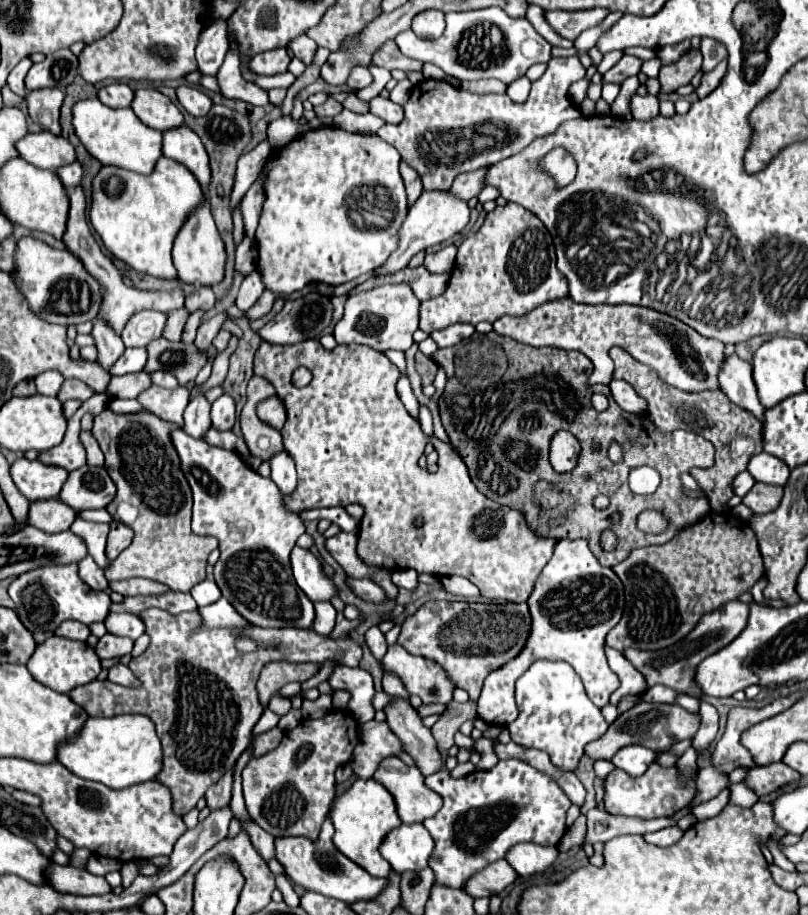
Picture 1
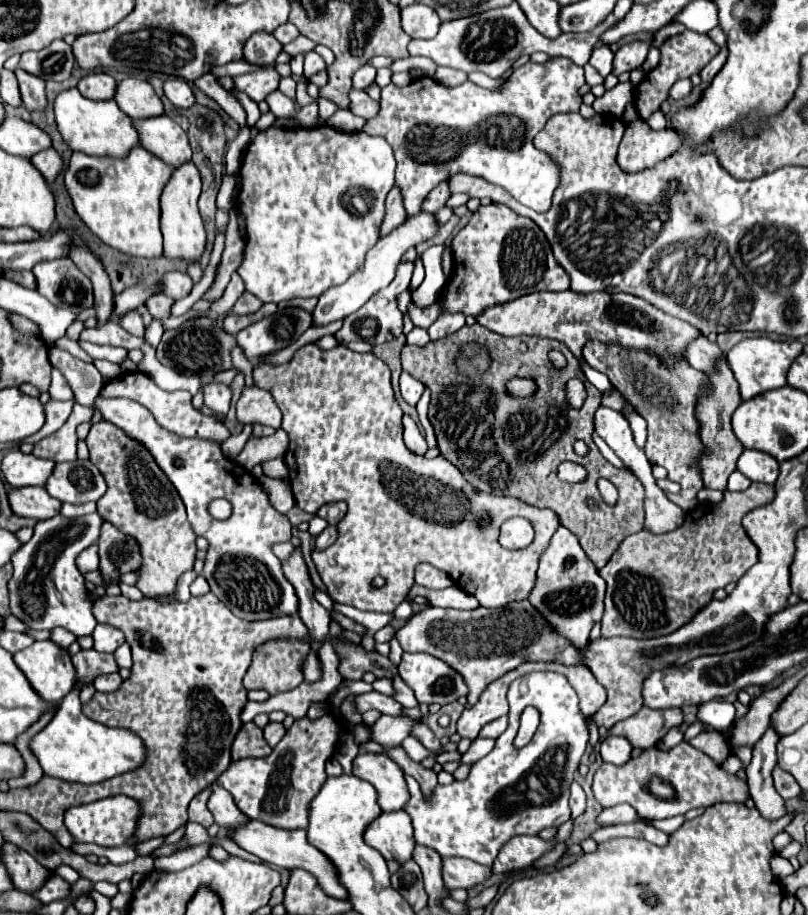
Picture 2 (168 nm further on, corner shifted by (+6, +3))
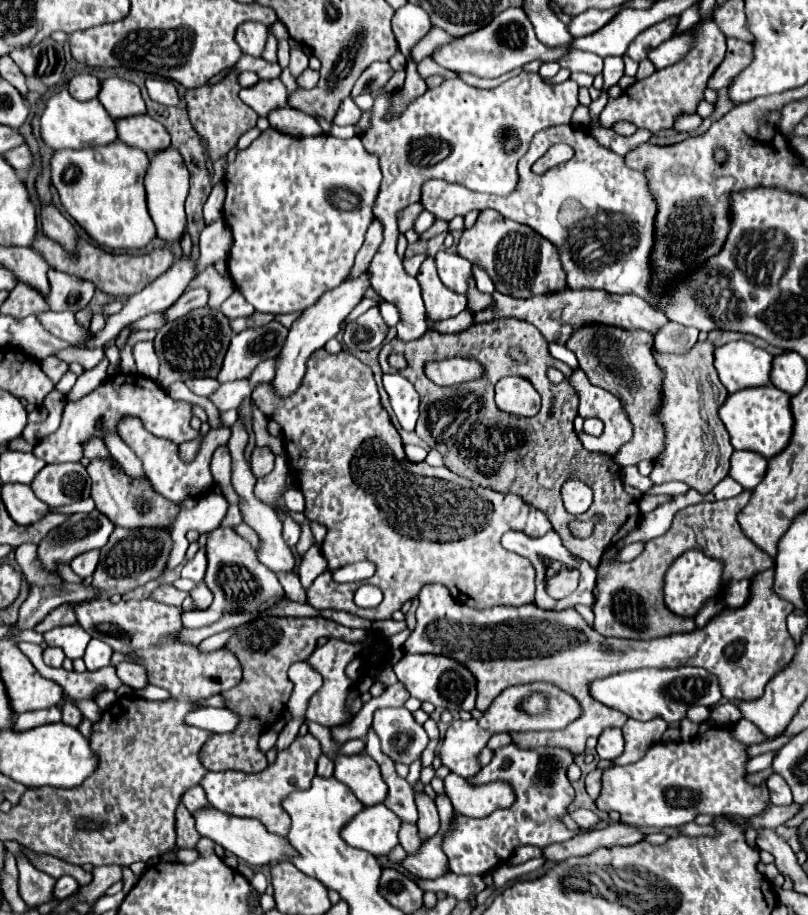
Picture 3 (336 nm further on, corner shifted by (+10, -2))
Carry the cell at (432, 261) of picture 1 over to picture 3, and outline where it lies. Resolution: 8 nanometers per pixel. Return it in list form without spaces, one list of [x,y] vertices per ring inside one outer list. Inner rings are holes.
[[[520,72],[516,78],[506,80],[498,88],[482,90],[468,86],[464,80],[444,80],[438,88],[426,90],[422,96],[414,98],[400,114],[390,114],[392,106],[392,94],[384,92],[374,98],[372,118],[368,122],[368,130],[360,136],[364,148],[368,152],[376,152],[380,156],[380,168],[384,174],[380,196],[376,198],[376,218],[384,224],[384,242],[380,250],[376,252],[372,264],[370,264],[370,284],[372,288],[386,300],[400,308],[402,320],[396,326],[400,340],[420,340],[426,326],[426,314],[424,314],[424,302],[420,300],[420,284],[416,278],[408,276],[402,268],[402,260],[396,254],[396,242],[400,236],[398,230],[398,212],[408,208],[410,204],[420,200],[420,188],[430,178],[442,178],[454,184],[460,184],[474,192],[486,192],[486,194],[498,194],[508,196],[512,194],[520,182],[518,176],[518,160],[528,152],[530,140],[536,132],[554,126],[554,124],[568,124],[572,118],[574,108],[578,106],[578,84],[574,80],[566,80],[560,84],[548,84],[538,74],[532,72]]]

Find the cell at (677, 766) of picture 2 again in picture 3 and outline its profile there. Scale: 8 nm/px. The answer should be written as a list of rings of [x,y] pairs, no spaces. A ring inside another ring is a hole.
[[[712,726],[692,742],[660,742],[634,764],[604,770],[602,792],[596,798],[596,806],[604,812],[620,812],[624,824],[638,828],[680,826],[692,822],[698,814],[752,818],[768,804],[768,790],[764,784],[750,786],[744,780],[746,760],[744,744],[736,742],[728,728]],[[670,788],[676,792],[672,804],[666,798]]]

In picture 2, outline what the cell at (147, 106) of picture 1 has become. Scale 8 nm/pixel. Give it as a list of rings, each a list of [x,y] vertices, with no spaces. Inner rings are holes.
[[[134,77],[118,83],[114,101],[132,119],[148,119],[164,113],[162,101],[154,93],[152,85],[148,81],[134,79]]]

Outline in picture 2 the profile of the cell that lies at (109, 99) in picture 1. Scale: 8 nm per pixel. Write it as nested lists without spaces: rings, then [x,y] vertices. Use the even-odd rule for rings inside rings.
[[[92,73],[80,79],[78,83],[78,91],[86,97],[86,99],[94,99],[94,101],[106,101],[112,99],[116,93],[116,81],[106,75],[106,73]]]

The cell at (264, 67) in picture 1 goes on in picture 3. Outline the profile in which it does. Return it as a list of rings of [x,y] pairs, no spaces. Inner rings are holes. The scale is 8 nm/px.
[[[248,22],[248,24],[242,24],[236,32],[236,42],[238,42],[240,50],[254,58],[262,58],[266,40],[268,40],[268,28],[264,24]]]

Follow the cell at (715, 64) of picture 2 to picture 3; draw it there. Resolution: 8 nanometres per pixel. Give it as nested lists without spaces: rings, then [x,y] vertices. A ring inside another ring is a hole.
[[[728,40],[726,58],[710,76],[708,88],[718,90],[718,88],[728,86],[728,80],[732,80],[732,76],[736,76],[736,72],[740,72],[740,68],[744,68],[748,60],[752,60],[752,46],[744,40]]]

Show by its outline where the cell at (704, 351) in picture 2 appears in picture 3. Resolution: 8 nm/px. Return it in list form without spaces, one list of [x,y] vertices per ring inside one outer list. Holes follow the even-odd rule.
[[[668,322],[654,336],[654,348],[660,354],[686,354],[698,340],[698,330],[676,322]]]

